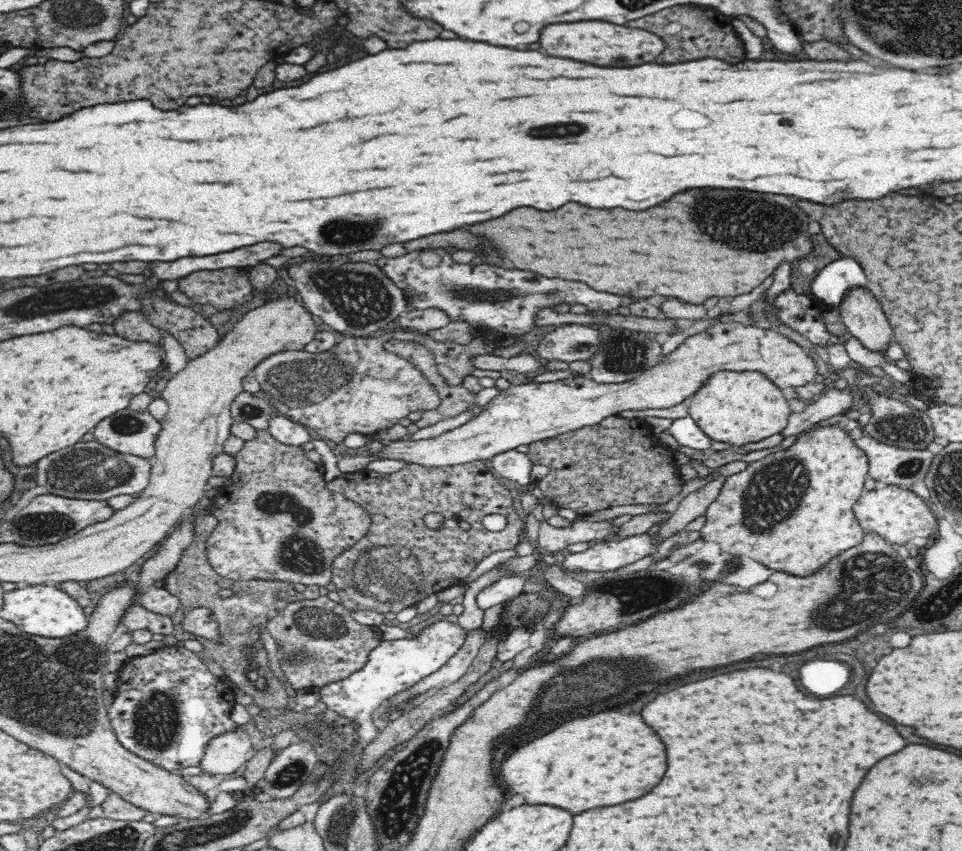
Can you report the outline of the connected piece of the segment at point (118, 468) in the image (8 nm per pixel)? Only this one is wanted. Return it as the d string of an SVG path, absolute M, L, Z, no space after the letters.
M96 439L88 442L80 440L40 460L36 480L48 494L82 500L108 500L113 496L141 493L148 486L151 468L149 459L122 454Z

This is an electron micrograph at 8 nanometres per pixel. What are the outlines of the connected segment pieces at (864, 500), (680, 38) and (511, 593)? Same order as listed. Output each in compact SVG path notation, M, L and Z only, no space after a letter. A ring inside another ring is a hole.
M886 484L882 489L864 489L852 506L852 511L864 532L876 532L892 544L908 545L912 538L932 540L938 532L938 512L932 512L927 501L911 491L911 488L904 490L899 486Z
M676 5L644 16L640 20L632 20L628 22L628 26L648 30L666 42L666 50L660 54L658 60L654 60L658 64L676 64L696 58L720 58L728 64L738 64L744 60L743 42L734 33L731 18L718 13L712 7ZM734 52L736 52L736 60L734 60Z
M521 575L500 577L496 582L485 586L477 595L476 602L480 610L488 610L495 604L512 602L523 592L524 580Z

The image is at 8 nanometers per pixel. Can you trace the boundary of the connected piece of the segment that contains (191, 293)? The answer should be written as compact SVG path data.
M228 268L221 270L200 270L178 279L178 289L196 304L210 304L216 308L230 311L235 305L242 304L244 297L253 292L249 281L248 268Z

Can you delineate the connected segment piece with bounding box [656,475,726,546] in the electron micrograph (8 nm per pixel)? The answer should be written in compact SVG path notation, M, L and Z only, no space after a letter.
M717 476L705 486L696 491L688 493L685 498L680 501L678 508L671 517L659 528L656 543L658 546L672 534L685 528L688 522L692 522L698 516L705 514L711 502L716 500L716 496L720 494L720 488L726 480L725 476Z

